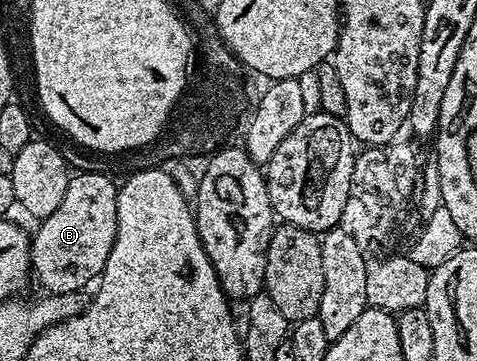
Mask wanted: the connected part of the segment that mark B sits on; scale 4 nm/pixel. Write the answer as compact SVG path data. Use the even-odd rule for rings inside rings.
M78 172L71 177L68 192L62 194L60 208L52 212L52 216L41 219L37 223L38 231L33 231L30 244L30 268L33 277L43 286L43 291L50 294L67 294L86 288L90 281L101 275L106 266L108 256L116 240L116 200L118 199L118 186L115 179L109 174L92 174Z

